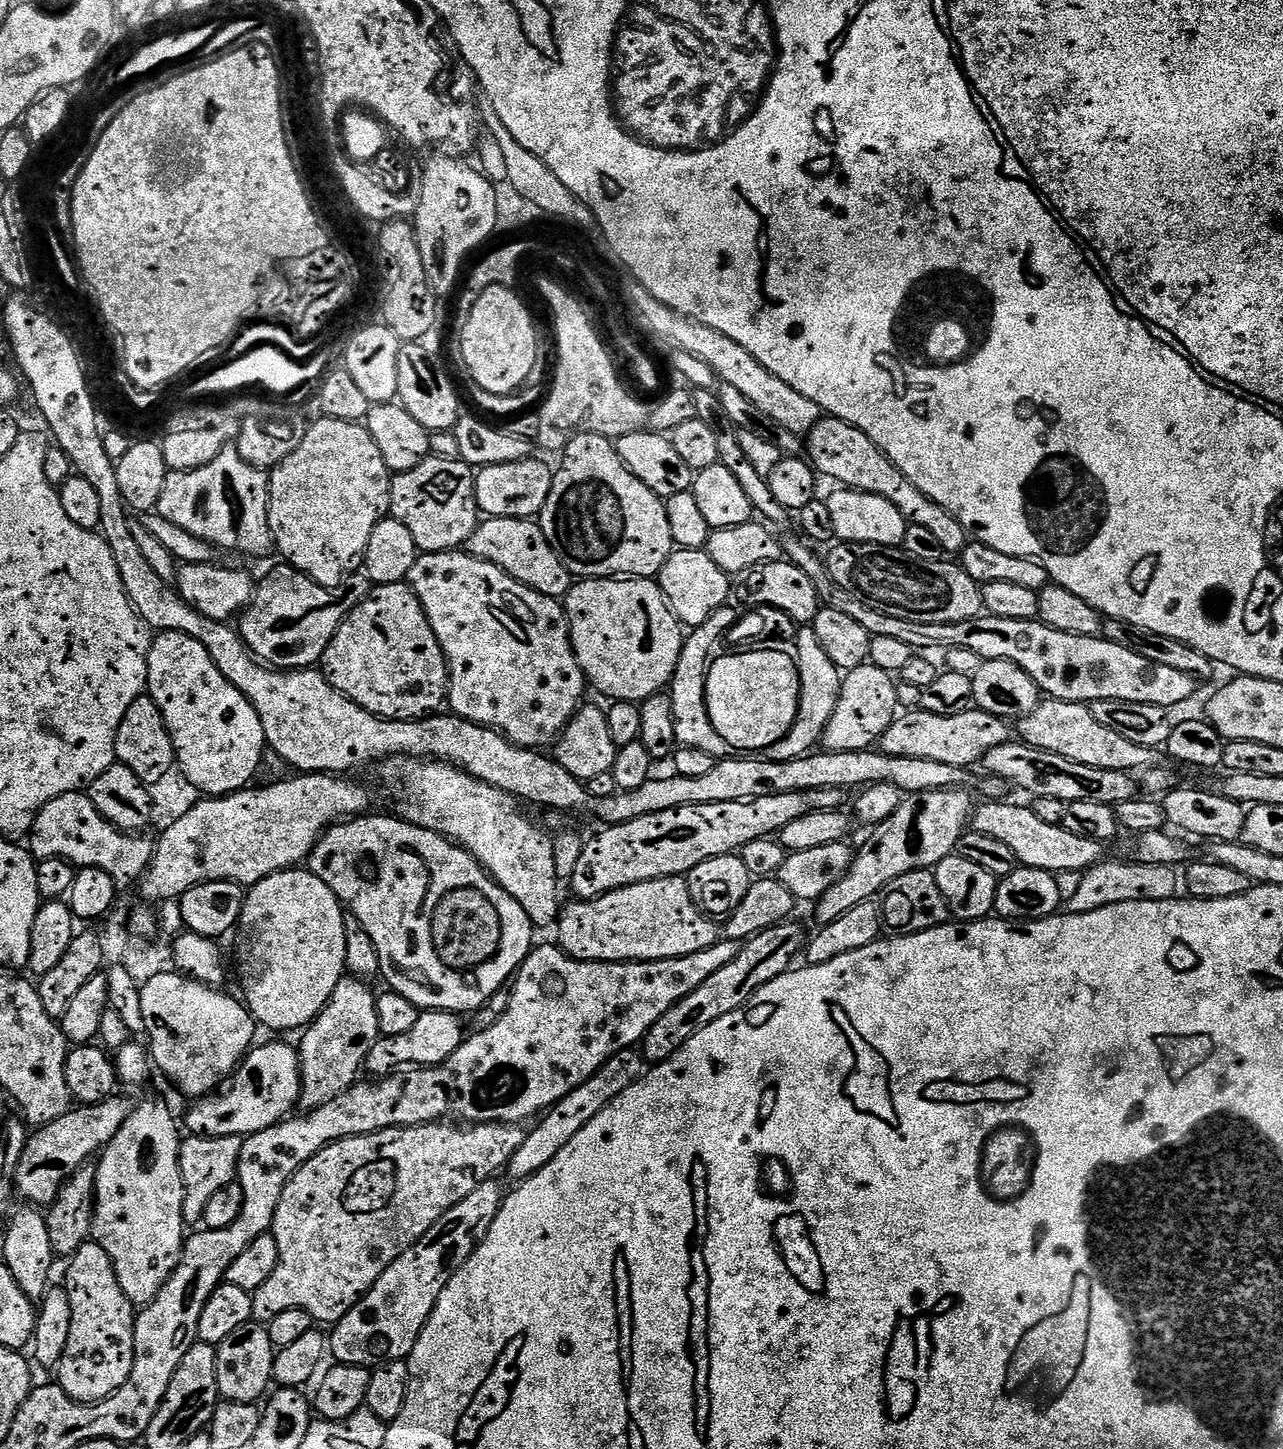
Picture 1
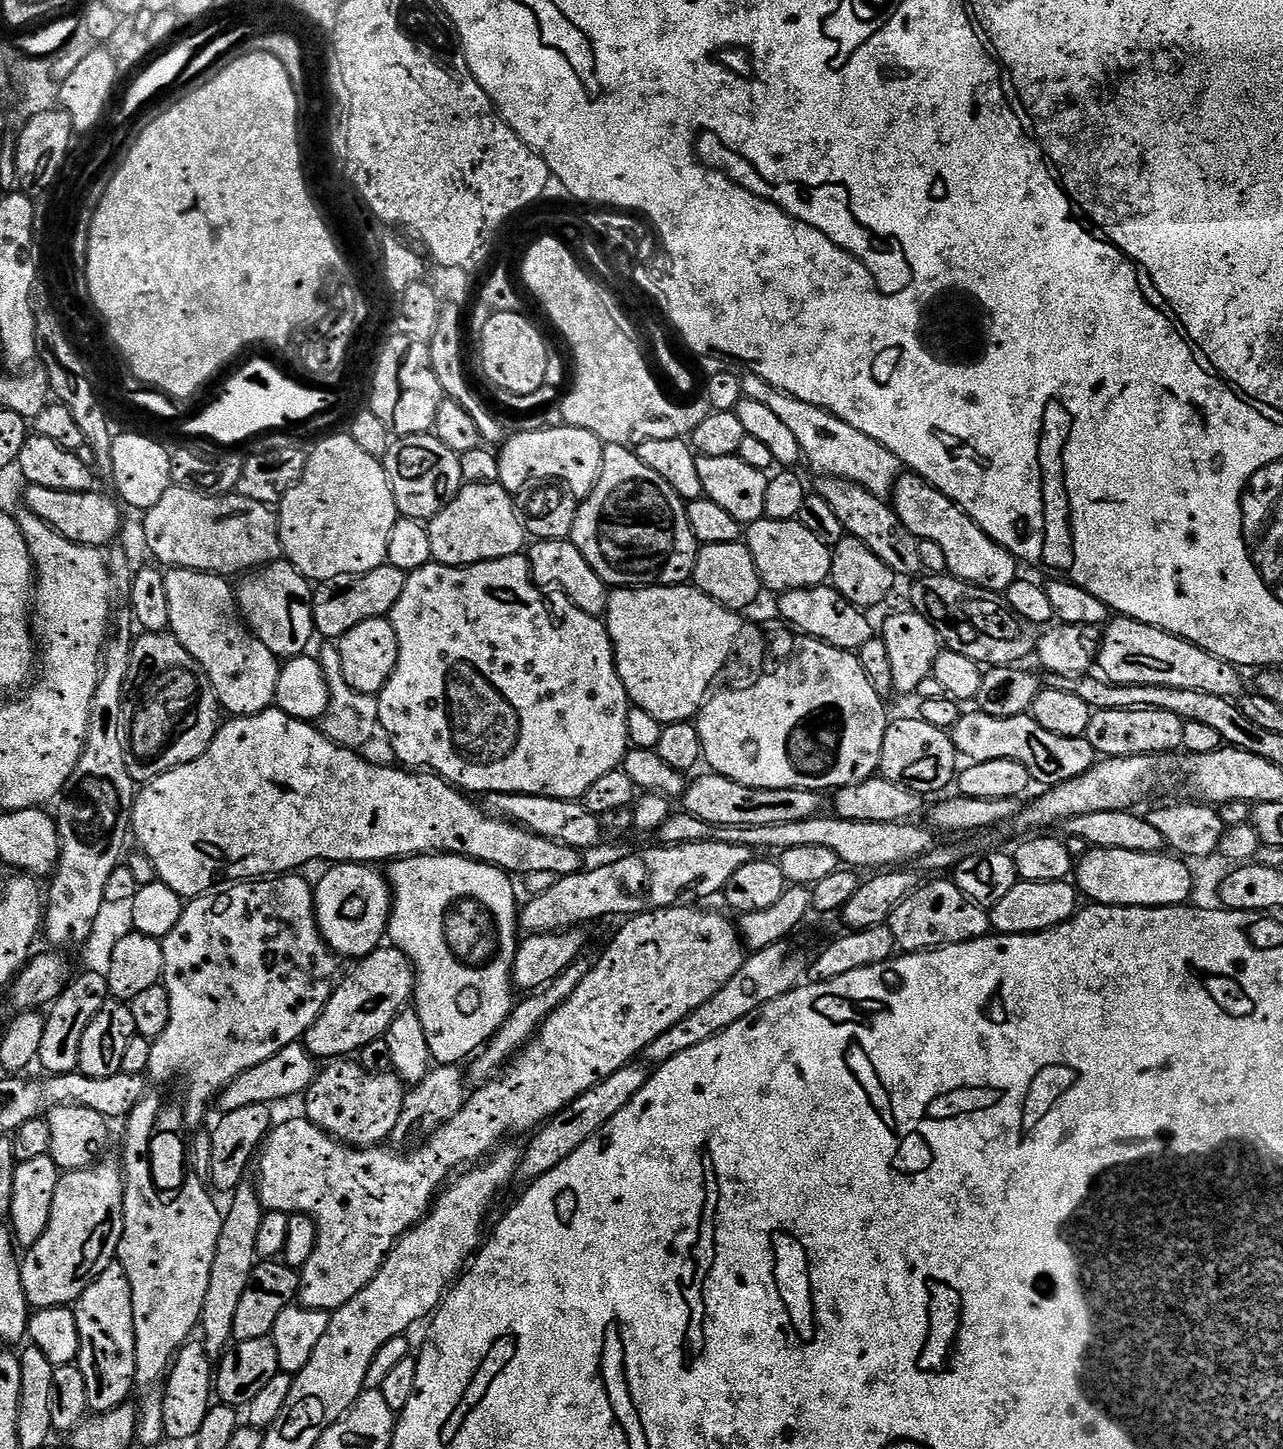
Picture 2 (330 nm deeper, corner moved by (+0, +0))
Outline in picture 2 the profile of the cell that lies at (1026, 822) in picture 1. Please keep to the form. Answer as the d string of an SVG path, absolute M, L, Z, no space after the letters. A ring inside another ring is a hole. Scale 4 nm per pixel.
M1089 847L1087 849L1088 853L1084 857L1079 857L1078 863L1074 868L1074 883L1081 893L1084 892L1089 897L1089 901L1095 902L1097 904L1117 904L1123 908L1174 908L1177 906L1184 906L1189 903L1188 900L1192 896L1192 872L1187 868L1189 865L1185 863L1183 859L1177 858L1172 854L1161 854L1155 852L1154 854L1142 854L1141 852L1135 852L1134 850L1106 850L1105 848L1093 848Z

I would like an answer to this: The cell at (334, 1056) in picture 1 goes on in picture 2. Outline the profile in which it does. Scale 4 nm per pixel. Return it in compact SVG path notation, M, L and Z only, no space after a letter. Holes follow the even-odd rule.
M242 1183L232 1193L233 1205L230 1212L222 1216L222 1230L218 1234L218 1246L214 1250L210 1286L206 1290L198 1325L199 1331L204 1331L202 1343L212 1354L223 1353L229 1347L238 1298L242 1298L242 1290L246 1290L246 1282L250 1282L250 1274L258 1263L254 1241L258 1238L258 1226L262 1223L266 1209L260 1202L257 1189L253 1185L251 1188L250 1184Z

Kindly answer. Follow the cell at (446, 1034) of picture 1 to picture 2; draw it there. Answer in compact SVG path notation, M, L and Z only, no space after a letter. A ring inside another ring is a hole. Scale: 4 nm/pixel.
M337 1058L317 1071L312 1085L303 1093L303 1115L341 1144L350 1148L375 1148L383 1145L391 1137L394 1126L398 1126L405 1095L404 1081L391 1071L367 1072L355 1059Z

